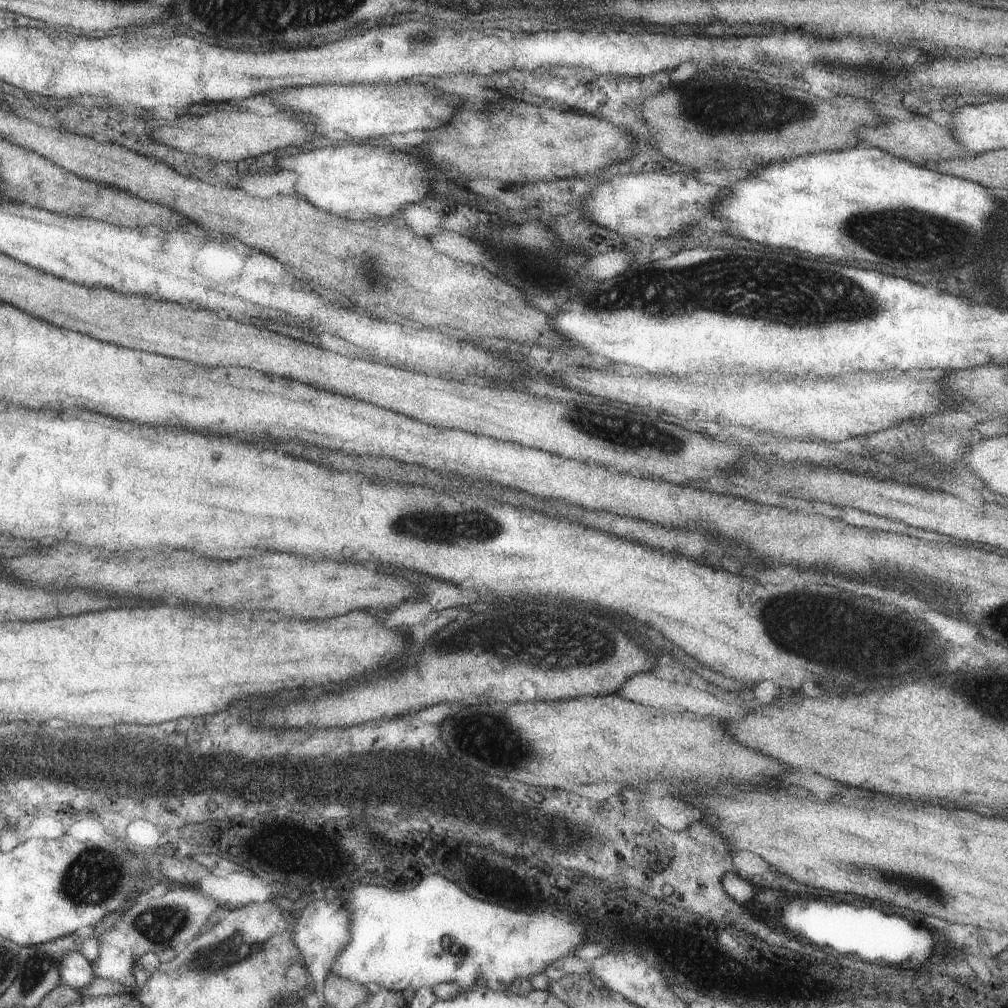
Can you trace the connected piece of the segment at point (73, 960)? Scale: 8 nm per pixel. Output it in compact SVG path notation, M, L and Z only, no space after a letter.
M79 951L67 952L62 956L59 972L61 982L75 989L79 994L96 977L90 963Z

